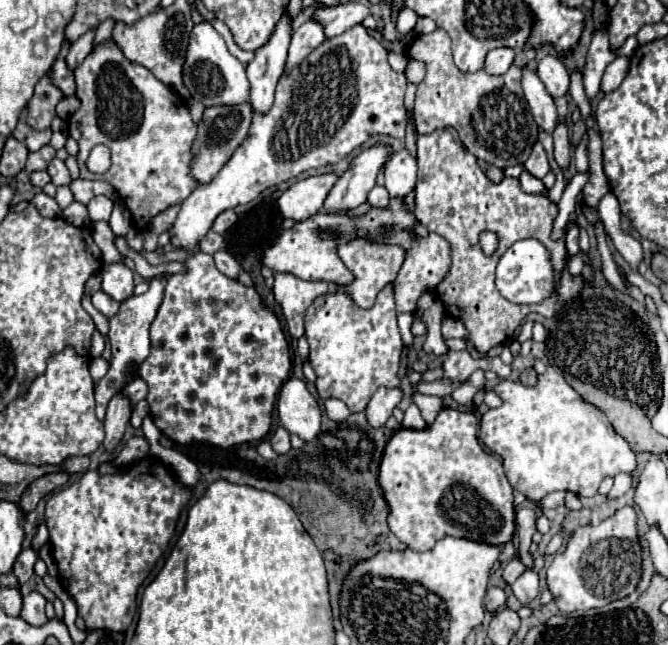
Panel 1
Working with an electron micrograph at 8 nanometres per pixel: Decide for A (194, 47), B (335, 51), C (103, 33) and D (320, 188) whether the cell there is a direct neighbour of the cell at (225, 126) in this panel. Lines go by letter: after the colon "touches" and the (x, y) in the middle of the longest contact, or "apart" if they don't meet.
A: touches (227, 104)
B: touches (232, 152)
C: apart
D: apart

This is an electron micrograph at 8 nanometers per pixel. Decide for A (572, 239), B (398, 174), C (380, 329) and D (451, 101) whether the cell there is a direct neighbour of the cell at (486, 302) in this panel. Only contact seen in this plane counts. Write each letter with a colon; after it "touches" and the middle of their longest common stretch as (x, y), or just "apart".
A: touches (565, 244)
B: touches (417, 172)
C: apart
D: touches (458, 137)

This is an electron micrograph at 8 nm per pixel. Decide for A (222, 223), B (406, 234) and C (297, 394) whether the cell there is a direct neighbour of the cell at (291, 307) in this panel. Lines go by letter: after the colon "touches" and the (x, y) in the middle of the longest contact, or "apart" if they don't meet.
A: apart
B: touches (306, 279)
C: apart

